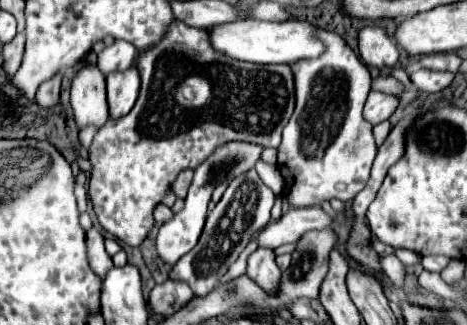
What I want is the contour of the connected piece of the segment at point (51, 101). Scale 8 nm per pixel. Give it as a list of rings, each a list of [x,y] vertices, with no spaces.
[[[57,73],[53,79],[45,81],[37,91],[37,103],[39,107],[55,107],[59,103],[61,93],[61,73]]]

